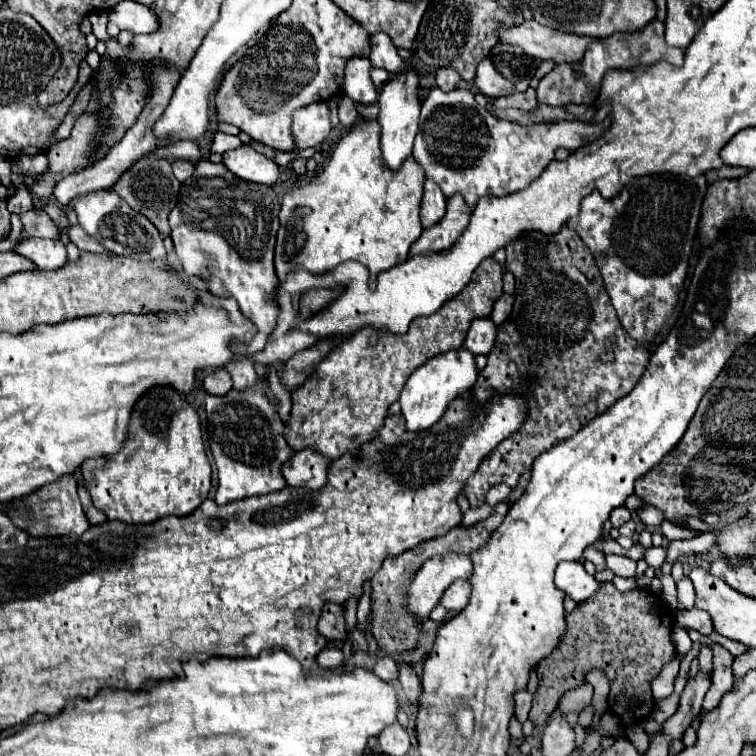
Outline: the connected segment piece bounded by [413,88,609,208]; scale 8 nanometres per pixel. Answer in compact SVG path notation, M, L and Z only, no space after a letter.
M433 88L423 100L413 158L423 166L427 178L439 184L447 198L461 192L473 208L483 196L507 196L527 188L549 166L557 148L573 152L597 140L607 126L609 118L601 124L571 120L521 126L499 120L475 106L475 96L469 90L441 92Z

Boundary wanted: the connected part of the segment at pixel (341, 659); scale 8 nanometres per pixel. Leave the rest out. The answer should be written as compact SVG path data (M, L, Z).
M325 648L323 652L319 652L317 656L317 666L319 668L325 668L325 670L331 670L331 668L337 668L345 664L345 656L339 648Z

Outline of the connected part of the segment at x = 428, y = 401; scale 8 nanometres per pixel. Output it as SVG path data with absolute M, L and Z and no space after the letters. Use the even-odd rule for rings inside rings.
M465 348L459 350L451 350L445 354L439 354L431 360L427 360L427 364L423 364L419 370L415 370L403 392L401 392L401 412L405 416L407 422L407 430L421 430L421 428L431 428L447 410L449 402L457 396L467 394L475 380L477 380L477 364L475 364L475 356L471 356L471 352L467 352Z

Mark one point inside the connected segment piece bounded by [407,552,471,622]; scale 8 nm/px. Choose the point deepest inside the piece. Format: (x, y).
(425, 588)

